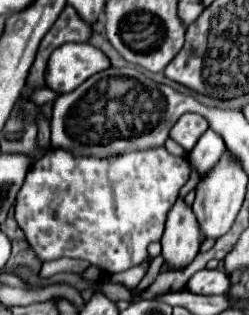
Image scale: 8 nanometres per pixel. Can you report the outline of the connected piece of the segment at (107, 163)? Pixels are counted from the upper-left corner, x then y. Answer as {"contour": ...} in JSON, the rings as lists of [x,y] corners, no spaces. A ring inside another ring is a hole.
{"contour":[[[164,147],[124,153],[108,159],[74,157],[68,151],[52,149],[36,161],[32,171],[28,171],[28,177],[16,199],[16,221],[38,261],[44,263],[60,257],[70,257],[88,261],[106,273],[120,273],[148,257],[148,243],[160,241],[168,209],[172,209],[176,203],[178,191],[188,181],[188,177],[188,161],[184,157],[170,155]],[[62,219],[72,227],[72,235],[62,235]]]}

